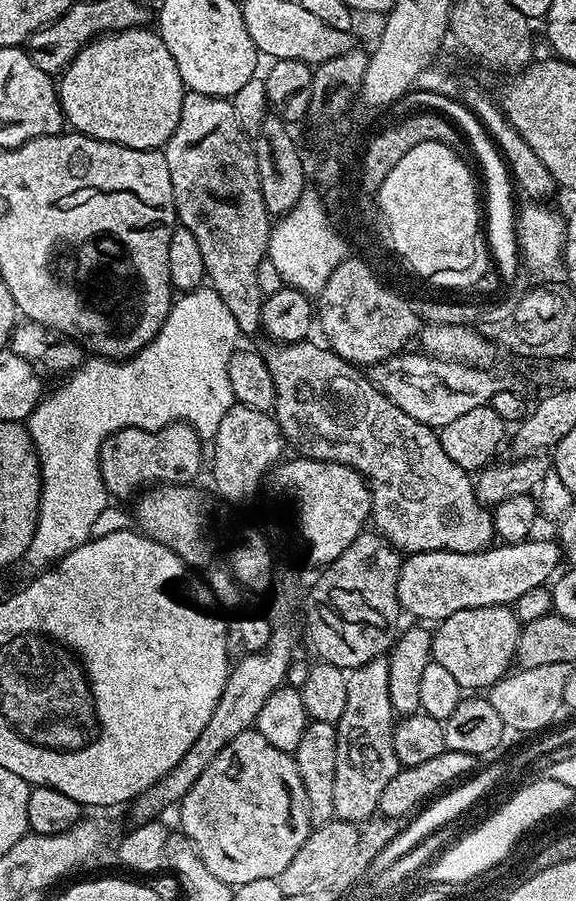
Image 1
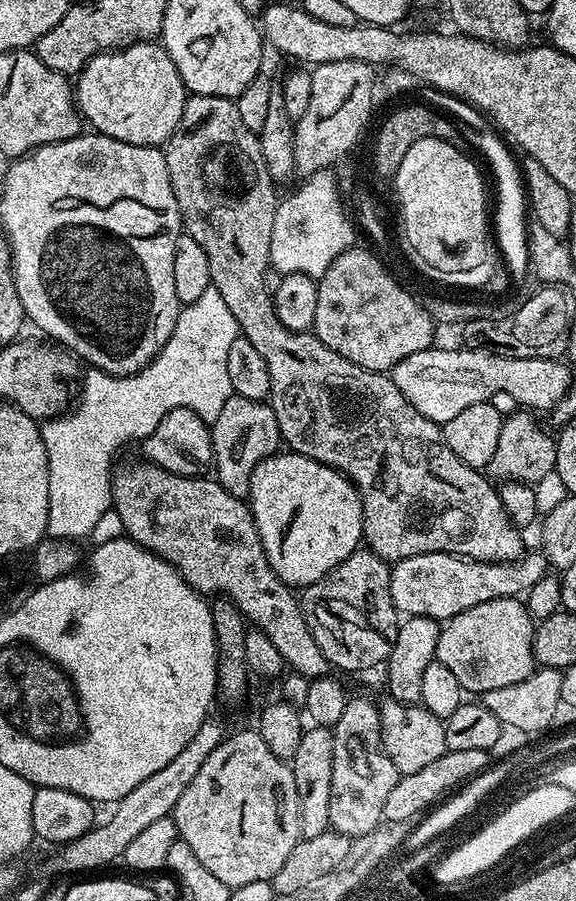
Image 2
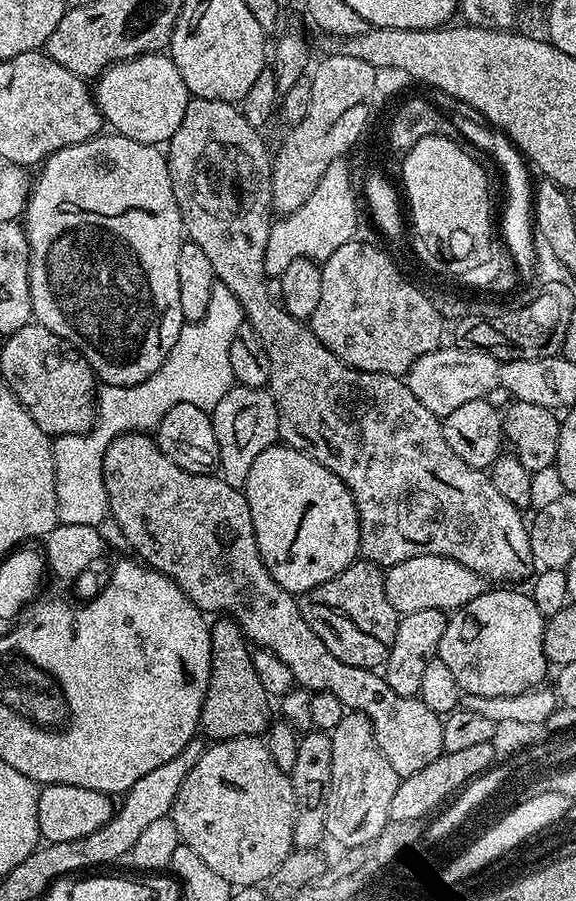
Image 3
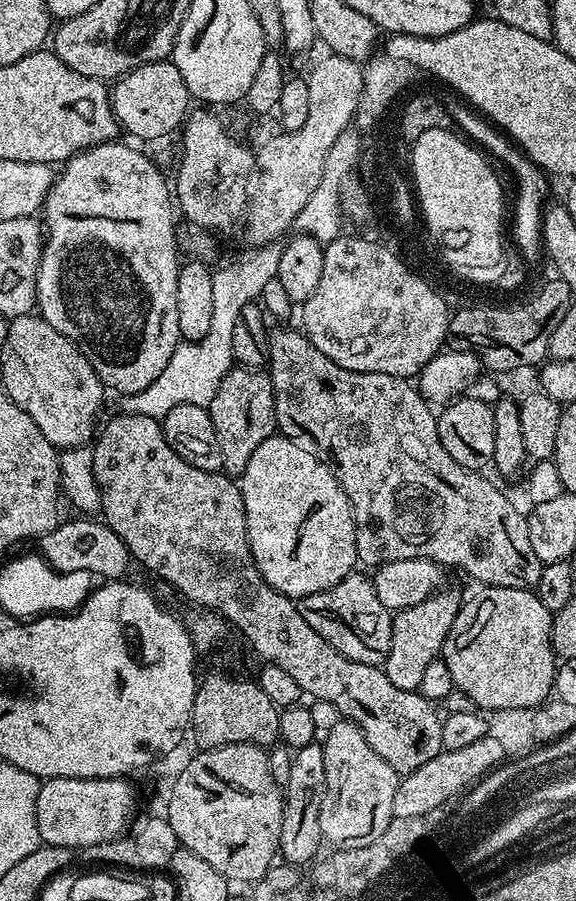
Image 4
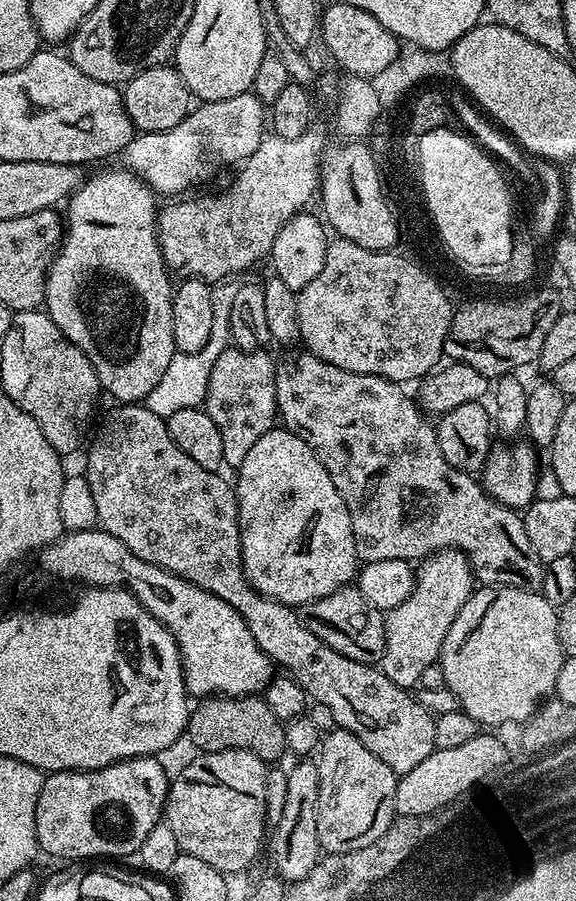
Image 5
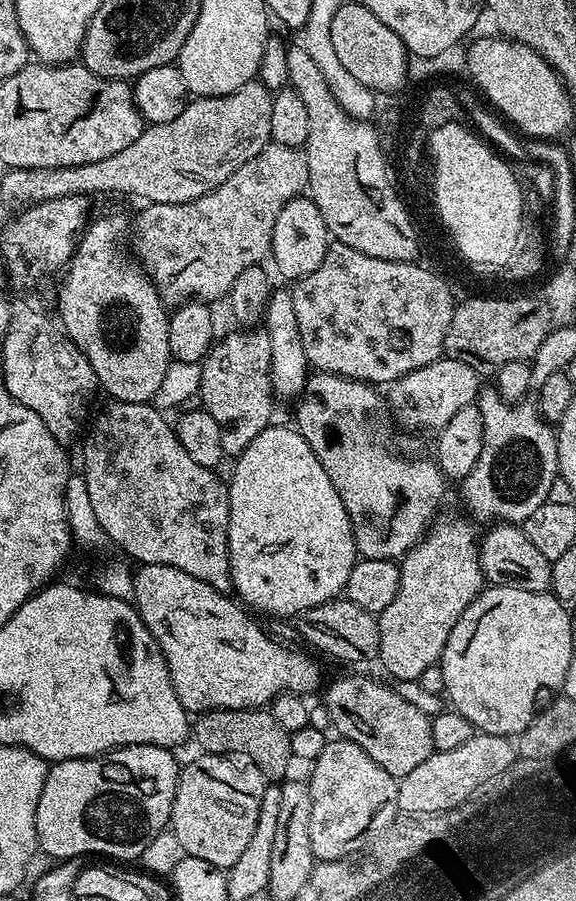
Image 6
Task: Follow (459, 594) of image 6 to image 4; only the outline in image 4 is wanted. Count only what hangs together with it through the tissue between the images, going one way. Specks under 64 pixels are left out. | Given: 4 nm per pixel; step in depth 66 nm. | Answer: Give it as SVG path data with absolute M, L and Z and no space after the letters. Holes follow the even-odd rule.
M441 590L418 602L418 606L403 608L393 615L390 654L382 667L386 678L390 678L390 682L394 682L398 690L415 692L419 689L426 666L444 651L450 626L454 626L454 618L460 612L461 603L461 597L451 596L447 590Z

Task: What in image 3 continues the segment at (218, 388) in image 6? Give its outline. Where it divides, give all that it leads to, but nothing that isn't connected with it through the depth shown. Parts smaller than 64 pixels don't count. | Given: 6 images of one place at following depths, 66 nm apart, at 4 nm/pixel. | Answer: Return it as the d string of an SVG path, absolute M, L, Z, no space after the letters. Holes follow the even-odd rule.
M236 384L224 395L222 402L211 409L210 415L214 422L214 434L218 437L218 475L230 486L243 489L250 474L250 466L254 466L254 458L258 458L262 450L277 443L280 435L278 410L272 393L267 387L251 388L245 384Z

